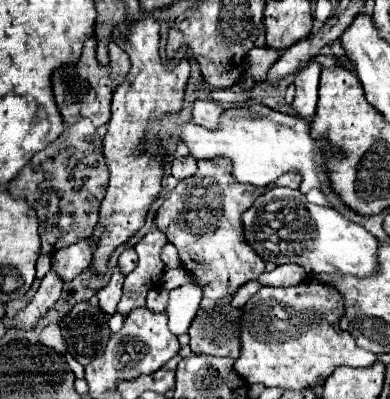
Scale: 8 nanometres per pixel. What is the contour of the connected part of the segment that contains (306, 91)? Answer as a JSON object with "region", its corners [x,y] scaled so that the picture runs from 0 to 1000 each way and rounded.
{"region":[[[803,155],[756,180],[762,236],[751,251],[751,271],[772,296],[803,296],[813,276],[813,221],[818,221],[823,175],[828,170]]]}

